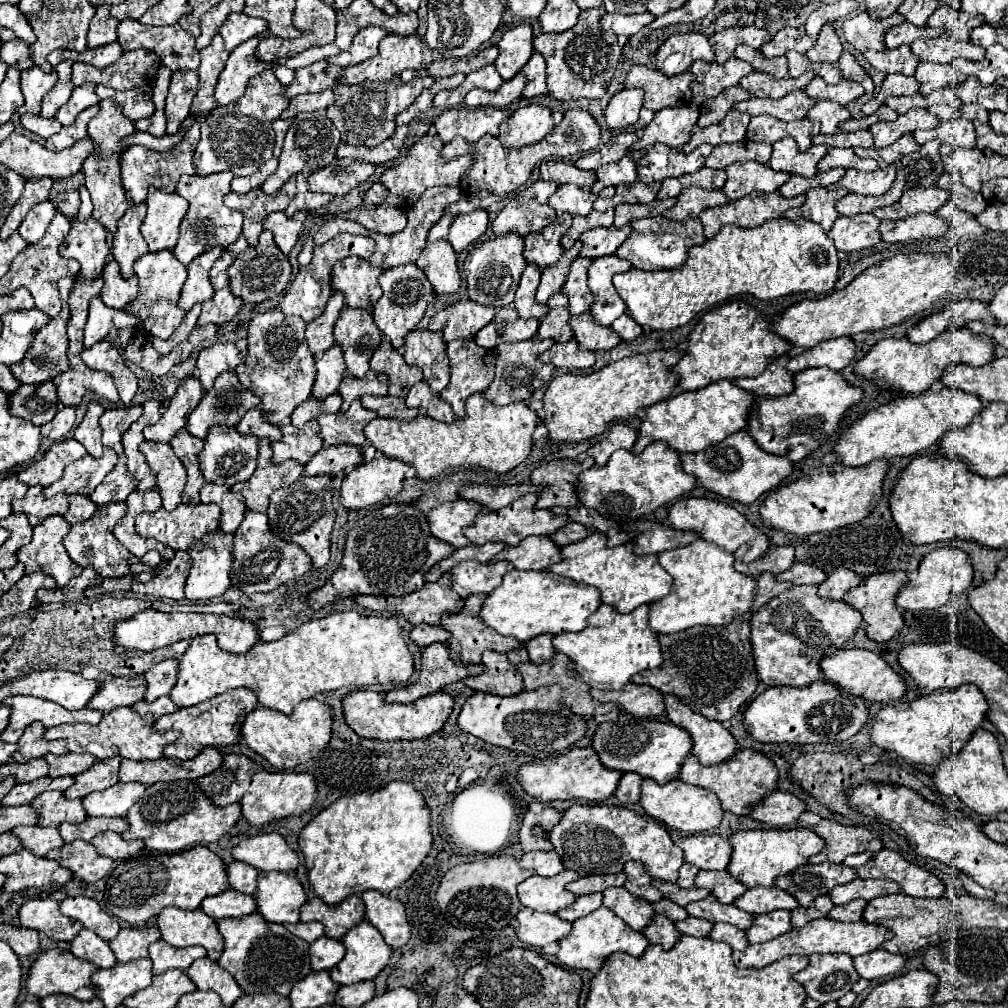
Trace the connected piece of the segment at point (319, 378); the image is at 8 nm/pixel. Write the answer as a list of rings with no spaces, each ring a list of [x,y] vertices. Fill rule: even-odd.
[[[334,344],[316,360],[316,380],[312,386],[312,398],[324,400],[338,390],[338,384],[346,372],[342,348]]]

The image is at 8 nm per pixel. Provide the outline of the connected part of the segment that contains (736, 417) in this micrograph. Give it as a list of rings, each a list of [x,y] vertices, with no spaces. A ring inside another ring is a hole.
[[[718,380],[710,386],[704,386],[694,392],[680,392],[664,402],[652,404],[646,408],[646,416],[642,428],[638,430],[638,444],[632,448],[634,452],[642,452],[648,444],[664,440],[670,448],[678,452],[700,452],[706,450],[724,438],[744,430],[748,426],[748,416],[752,406],[756,404],[756,396],[748,390],[738,388],[730,380]]]

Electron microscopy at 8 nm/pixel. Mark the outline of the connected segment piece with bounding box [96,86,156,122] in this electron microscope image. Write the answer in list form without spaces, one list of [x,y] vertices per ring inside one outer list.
[[[96,86],[96,96],[100,100],[104,98],[112,98],[120,112],[136,122],[140,118],[148,118],[156,112],[154,104],[152,104],[152,90],[150,86],[144,86],[144,88],[132,88],[132,90],[126,90],[126,92],[118,92],[118,90],[112,90],[108,86]]]

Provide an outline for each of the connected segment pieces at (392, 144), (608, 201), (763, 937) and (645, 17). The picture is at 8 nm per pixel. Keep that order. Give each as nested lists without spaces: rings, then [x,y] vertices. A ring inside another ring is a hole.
[[[398,126],[394,136],[386,142],[382,142],[380,146],[374,146],[374,148],[366,148],[366,146],[342,146],[338,148],[336,156],[338,158],[352,158],[352,160],[358,160],[358,162],[372,162],[372,164],[382,164],[382,162],[390,162],[398,156],[402,144],[404,144],[404,138],[406,138],[406,132],[408,132],[408,126]]]
[[[632,182],[632,184],[620,184],[616,188],[616,194],[612,198],[598,198],[594,202],[594,210],[606,212],[608,208],[614,208],[622,202],[632,202],[632,204],[650,204],[660,190],[660,184],[642,184],[642,182]]]
[[[774,910],[768,914],[756,916],[754,924],[746,930],[750,944],[756,942],[768,942],[792,928],[790,924],[790,912],[788,910]]]
[[[606,14],[600,18],[600,26],[604,30],[612,30],[614,34],[624,34],[624,36],[634,36],[640,32],[640,28],[648,26],[652,22],[652,14],[632,14],[632,16],[622,16],[622,14]]]

